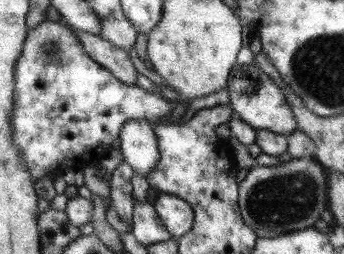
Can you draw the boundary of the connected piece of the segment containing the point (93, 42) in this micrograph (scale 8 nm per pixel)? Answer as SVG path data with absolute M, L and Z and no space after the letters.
M73 30L73 33L76 35L77 42L83 47L84 53L93 61L96 61L106 70L110 70L113 77L118 78L125 85L135 84L137 72L133 68L128 55L121 49L96 35L81 30Z

